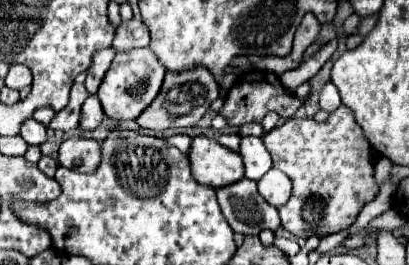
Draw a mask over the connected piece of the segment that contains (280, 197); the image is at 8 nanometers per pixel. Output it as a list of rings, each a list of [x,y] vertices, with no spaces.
[[[270,169],[260,181],[258,181],[258,193],[272,205],[272,207],[282,207],[292,193],[292,183],[290,179],[278,171],[278,169]]]

